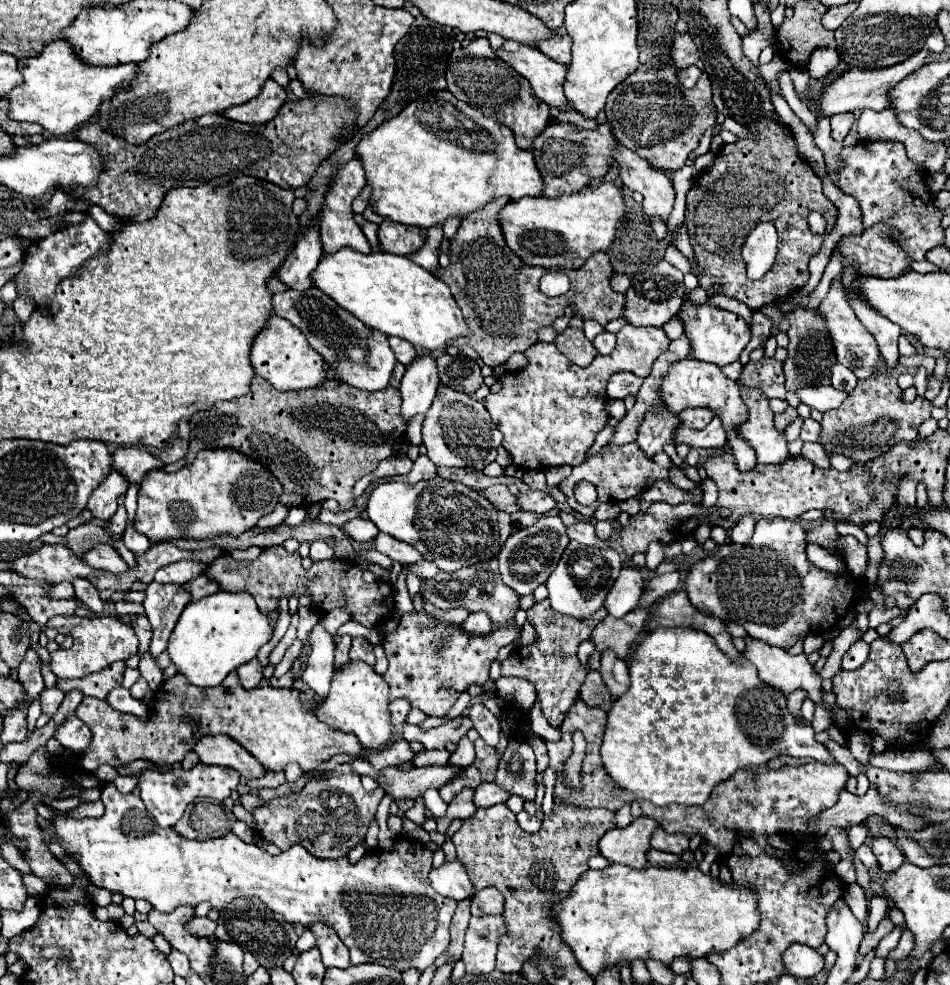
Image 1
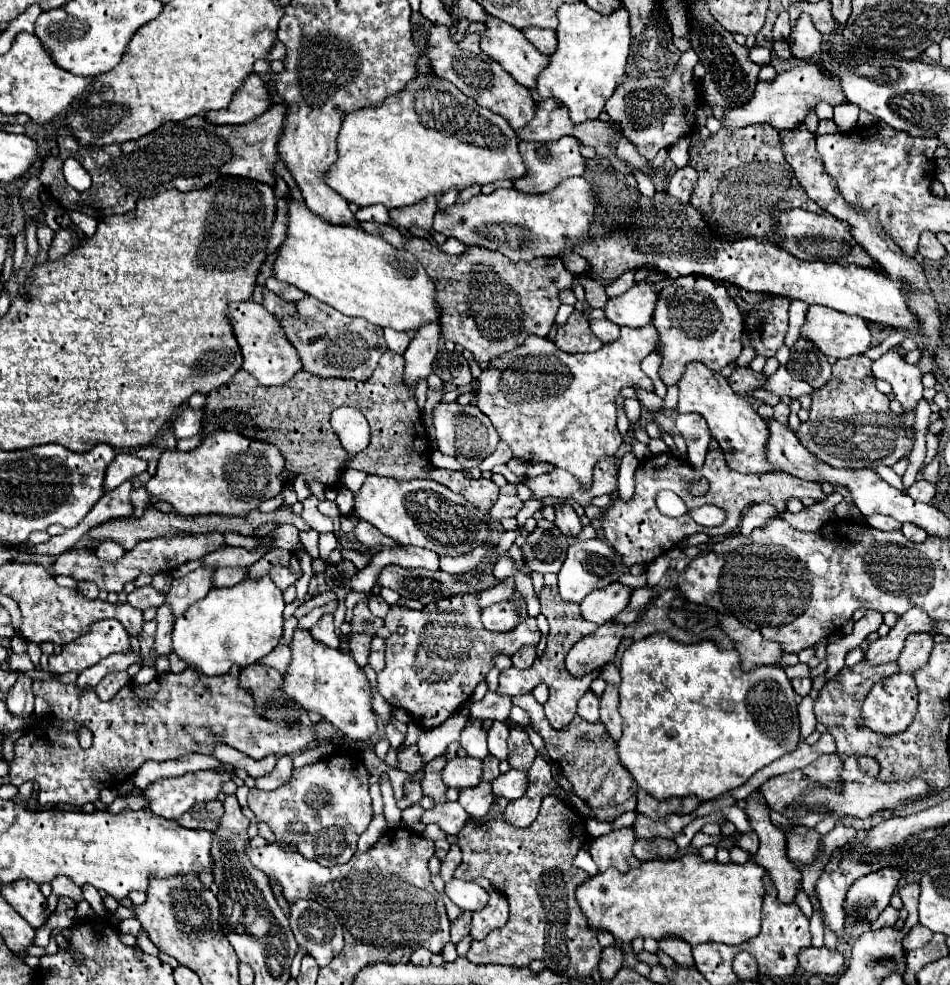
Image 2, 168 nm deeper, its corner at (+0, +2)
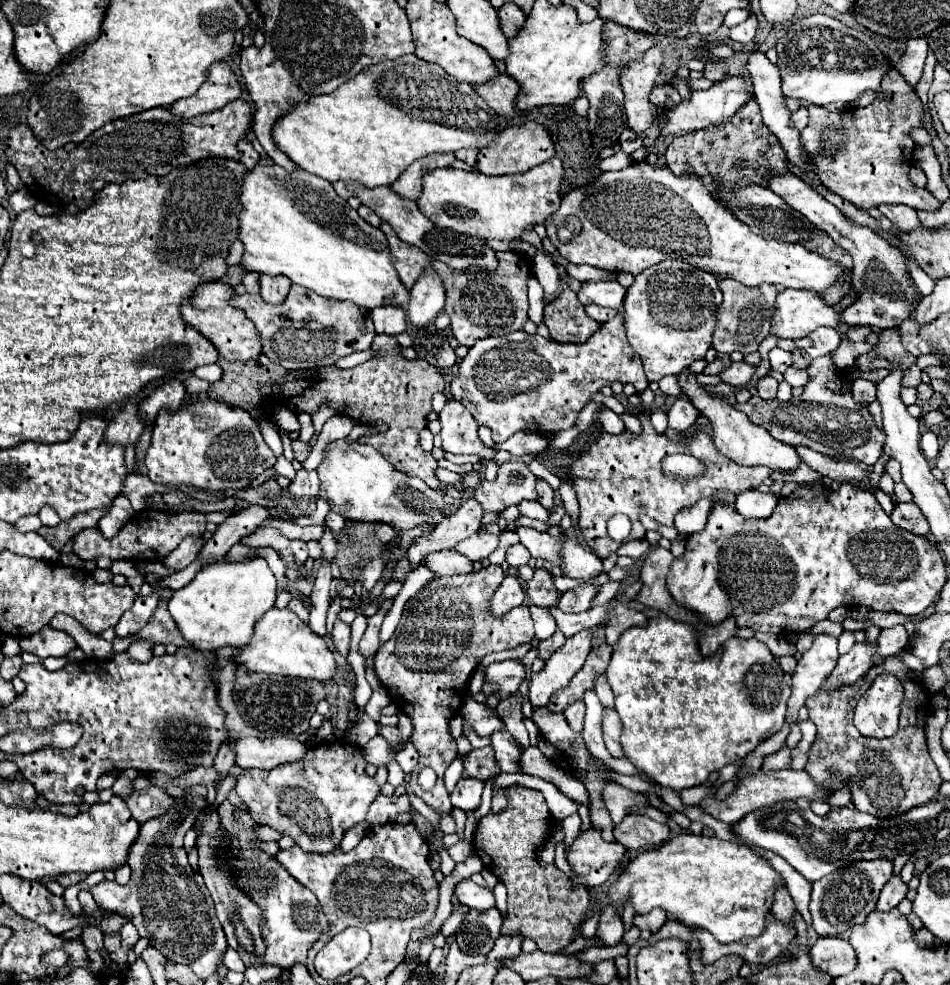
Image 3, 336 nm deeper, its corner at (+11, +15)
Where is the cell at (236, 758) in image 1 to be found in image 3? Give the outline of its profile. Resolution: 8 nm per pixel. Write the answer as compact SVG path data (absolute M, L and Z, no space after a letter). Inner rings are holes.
M282 735L268 737L264 741L258 737L246 737L242 741L236 741L232 749L236 751L236 765L242 769L272 769L276 765L302 761L306 753L306 745L302 741Z

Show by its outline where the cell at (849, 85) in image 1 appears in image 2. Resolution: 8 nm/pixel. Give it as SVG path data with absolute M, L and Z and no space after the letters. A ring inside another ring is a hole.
M801 62L799 66L783 74L777 74L777 78L771 84L759 82L749 104L725 112L723 126L735 130L749 124L771 124L781 130L793 130L799 128L799 124L805 124L807 114L815 110L821 102L829 106L843 104L843 90L839 90L839 78L835 78L835 74L827 74L827 70L819 68L817 64Z

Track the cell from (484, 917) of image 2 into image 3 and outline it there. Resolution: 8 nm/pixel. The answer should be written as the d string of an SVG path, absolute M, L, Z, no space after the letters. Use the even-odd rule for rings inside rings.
M470 909L460 929L456 931L456 943L466 955L488 955L494 941L500 937L502 915L498 909L476 911Z

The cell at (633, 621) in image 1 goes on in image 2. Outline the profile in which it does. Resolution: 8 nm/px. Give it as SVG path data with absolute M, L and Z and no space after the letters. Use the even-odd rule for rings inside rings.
M609 622L599 626L587 638L581 638L567 654L565 664L573 676L583 676L601 668L615 658L617 646L625 634L625 626Z

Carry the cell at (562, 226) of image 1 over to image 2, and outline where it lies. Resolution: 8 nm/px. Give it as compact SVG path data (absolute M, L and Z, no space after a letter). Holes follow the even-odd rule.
M567 178L557 188L545 194L525 194L515 188L499 188L493 194L479 194L469 202L455 202L453 206L435 214L433 230L443 236L453 236L467 246L487 246L499 250L513 262L533 260L539 256L559 256L573 252L573 248L589 240L597 202L593 188L585 178Z

